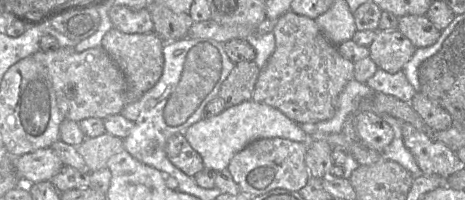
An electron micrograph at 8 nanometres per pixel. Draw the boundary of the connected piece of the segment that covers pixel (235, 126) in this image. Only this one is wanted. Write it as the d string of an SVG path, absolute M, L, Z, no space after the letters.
M252 99L225 108L216 116L200 119L186 130L184 136L192 148L202 156L204 166L217 172L227 168L231 158L237 152L257 139L279 137L306 142L307 146L310 141L310 136L303 131L301 126L281 111Z

